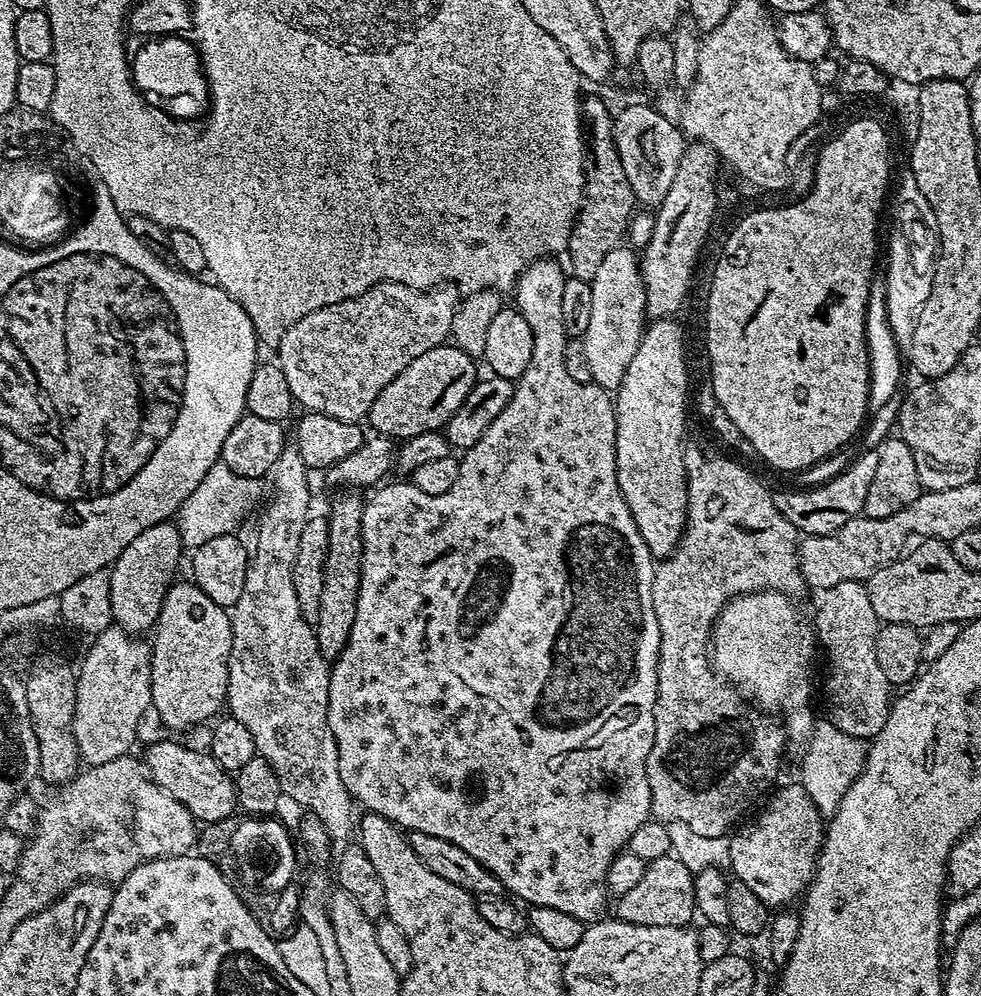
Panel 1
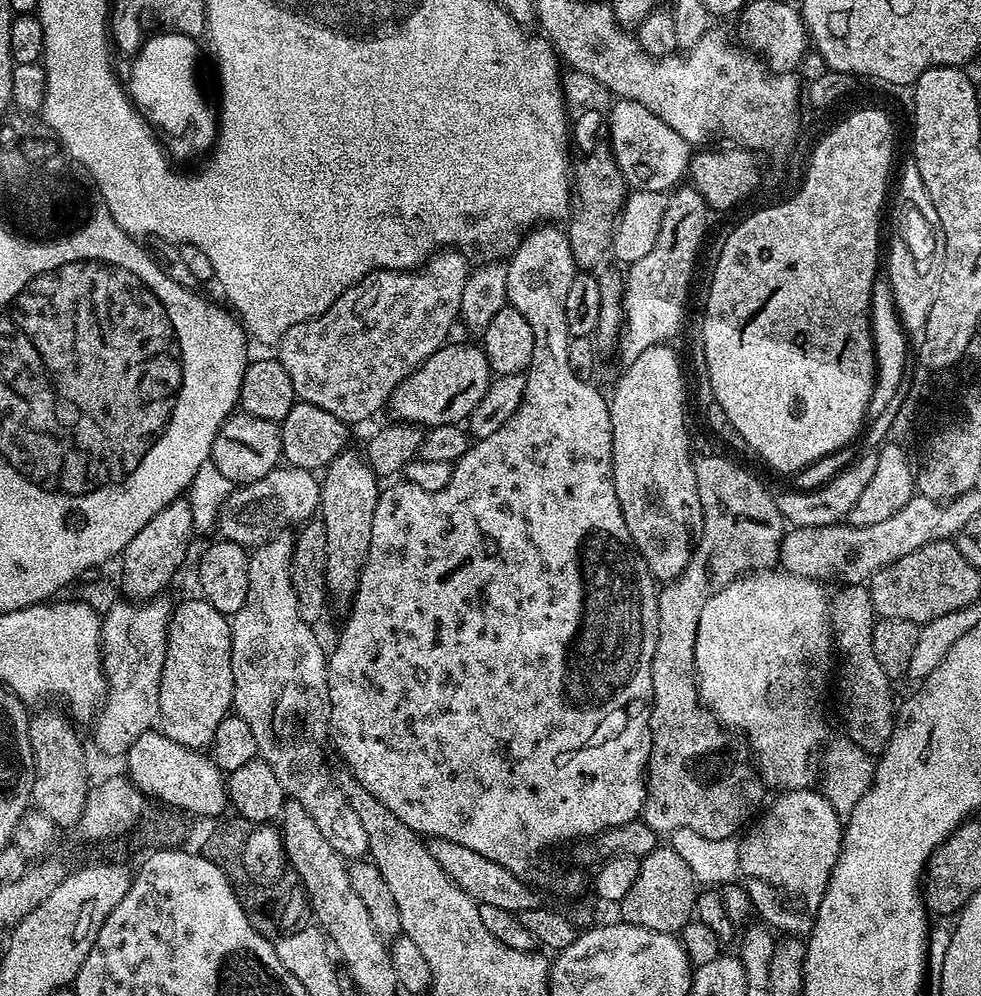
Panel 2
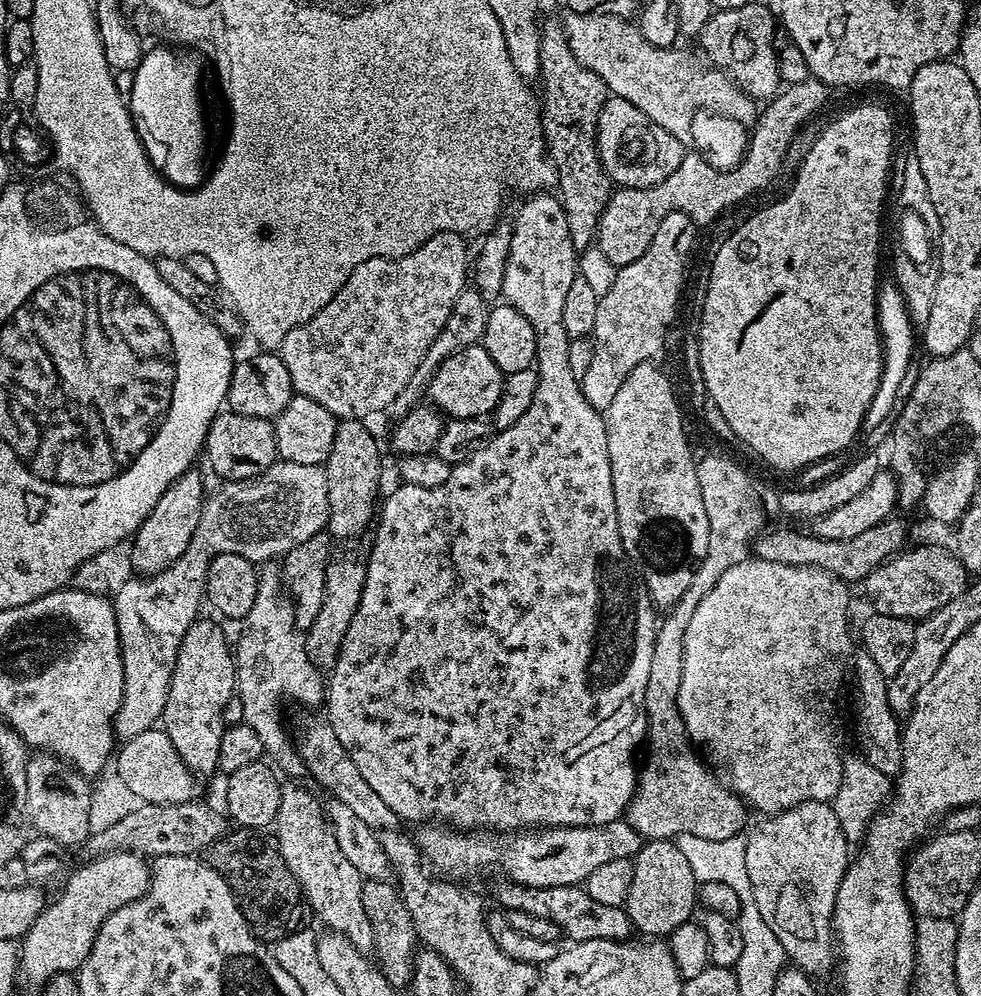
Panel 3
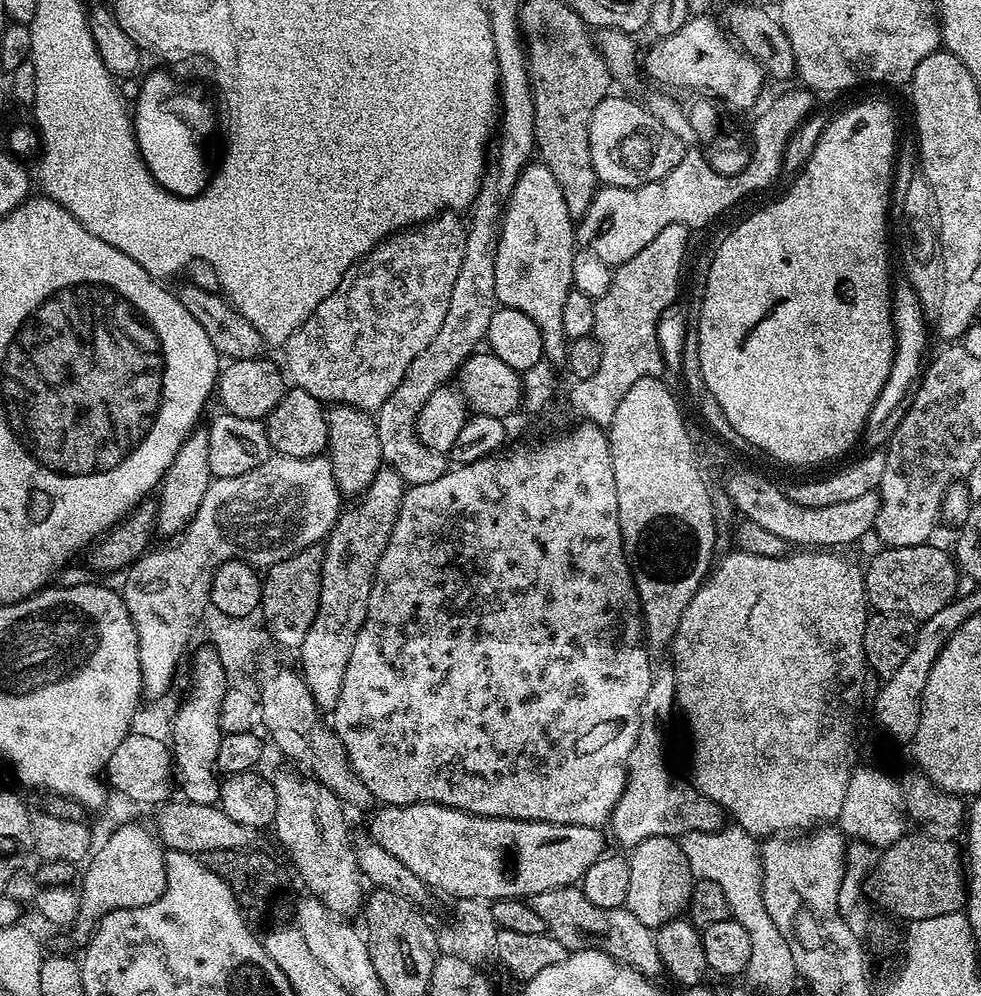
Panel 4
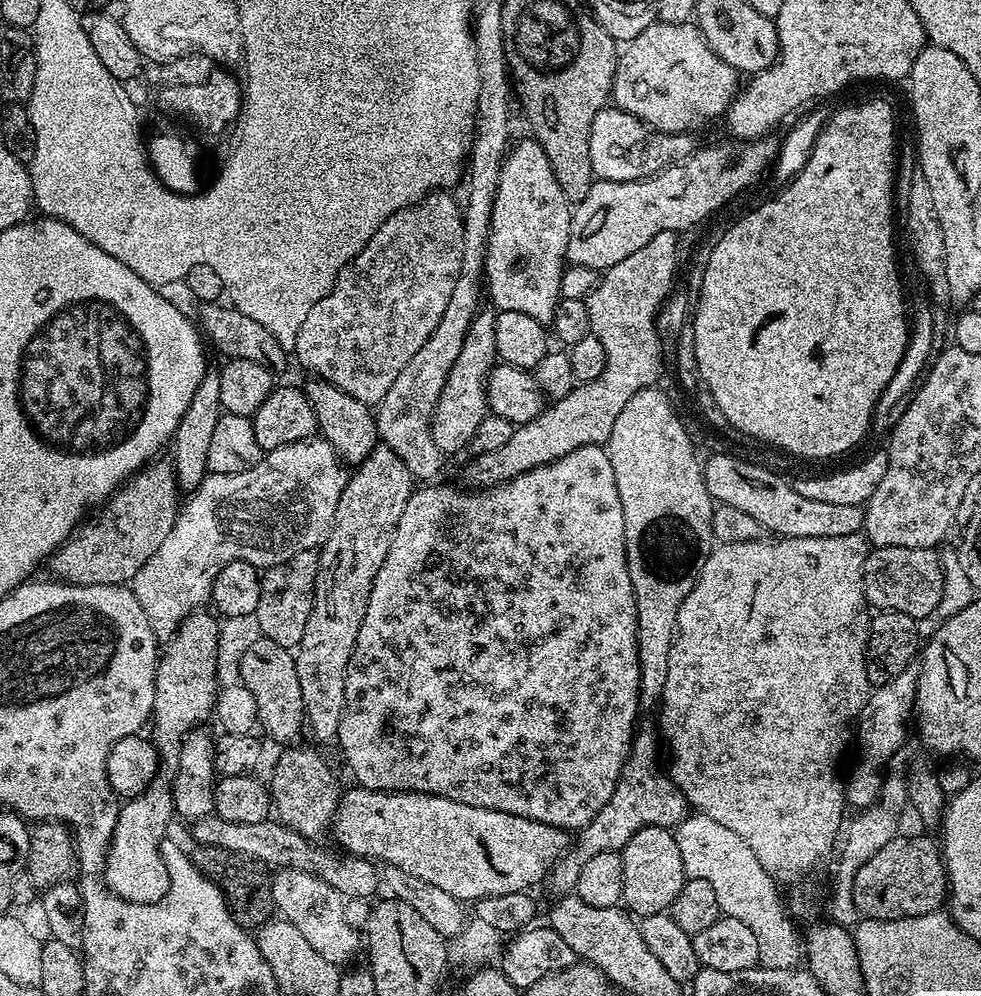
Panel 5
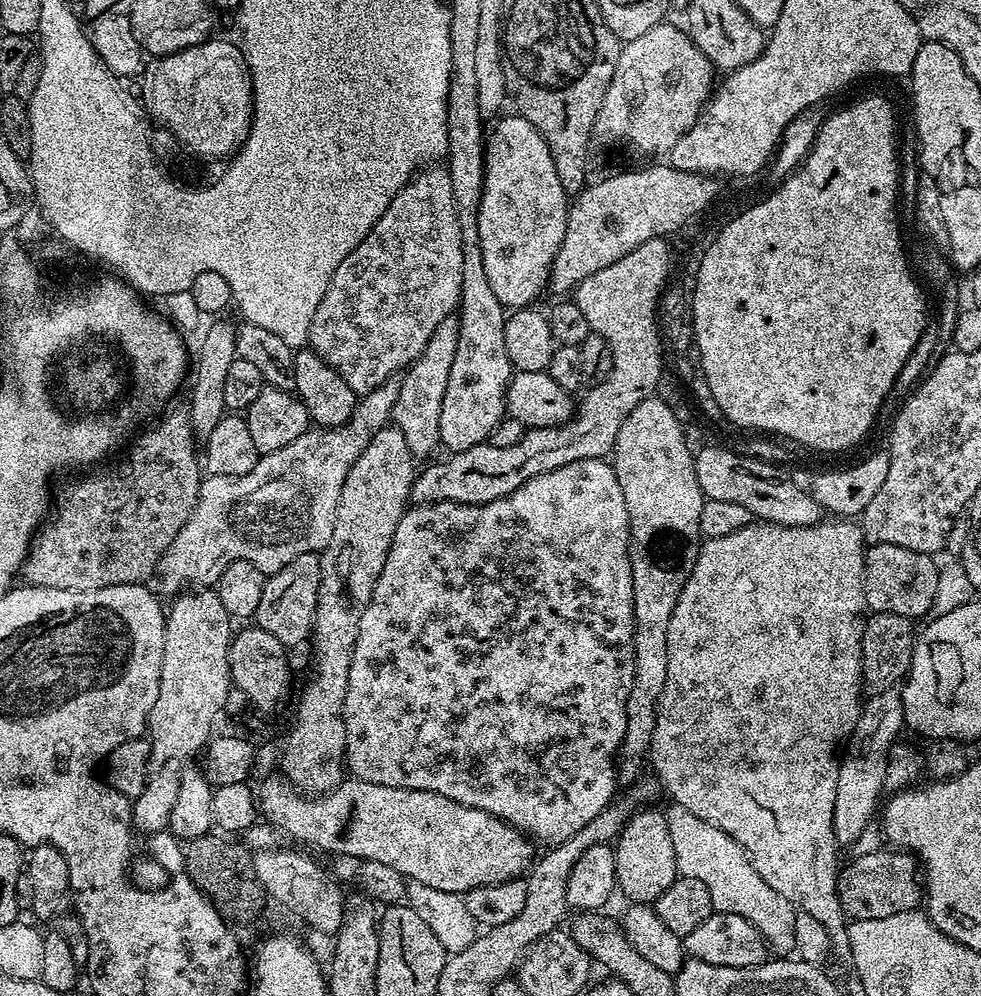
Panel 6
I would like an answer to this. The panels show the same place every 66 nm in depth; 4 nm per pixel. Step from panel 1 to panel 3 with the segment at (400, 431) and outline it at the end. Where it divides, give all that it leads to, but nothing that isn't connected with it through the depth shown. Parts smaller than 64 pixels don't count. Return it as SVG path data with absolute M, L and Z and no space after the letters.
M483 343L466 346L458 353L450 354L431 373L432 381L428 384L428 396L431 407L439 410L445 417L457 420L458 418L481 418L495 413L500 404L504 389L505 373L494 366L494 358L486 354Z

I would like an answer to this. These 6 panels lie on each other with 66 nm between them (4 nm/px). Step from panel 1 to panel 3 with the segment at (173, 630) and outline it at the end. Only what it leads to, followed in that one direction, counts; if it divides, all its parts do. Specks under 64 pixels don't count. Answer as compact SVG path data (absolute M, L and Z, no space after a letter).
M197 619L186 630L170 678L162 727L189 770L198 778L217 775L218 742L226 727L224 711L236 691L236 661L230 640L216 624Z

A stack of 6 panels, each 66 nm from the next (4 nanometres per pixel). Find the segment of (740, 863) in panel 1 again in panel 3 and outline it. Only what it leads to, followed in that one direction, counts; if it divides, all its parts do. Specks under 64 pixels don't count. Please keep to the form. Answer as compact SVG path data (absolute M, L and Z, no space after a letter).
M811 800L786 811L763 817L745 835L746 874L750 874L750 886L754 906L762 914L762 922L774 930L778 942L782 942L785 957L793 965L813 978L824 976L834 968L834 933L832 911L838 898L838 886L850 863L850 843L842 832L833 805L829 801Z

